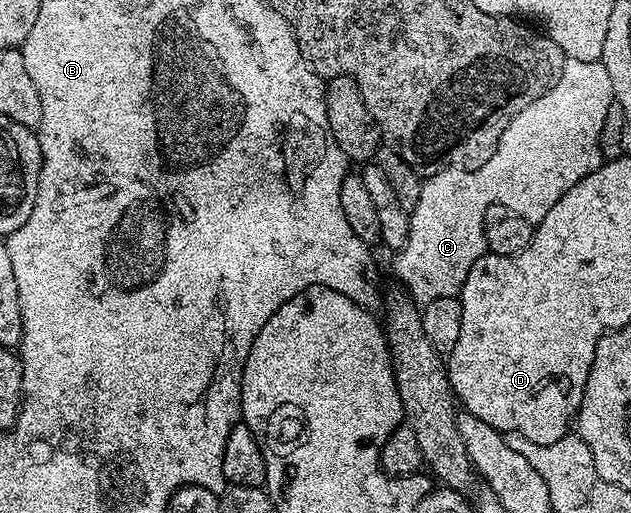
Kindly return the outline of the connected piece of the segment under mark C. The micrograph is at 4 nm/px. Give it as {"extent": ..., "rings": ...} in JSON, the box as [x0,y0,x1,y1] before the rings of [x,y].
{"extent":[394,59,614,305],"rings":[[[567,59],[564,73],[560,73],[560,81],[544,93],[544,97],[536,97],[532,105],[527,105],[508,121],[508,129],[502,134],[500,158],[489,159],[483,167],[463,169],[446,167],[435,175],[422,179],[420,201],[416,201],[416,209],[410,212],[410,232],[404,246],[397,248],[394,259],[394,271],[398,274],[397,282],[401,284],[407,295],[419,305],[425,305],[436,298],[461,296],[462,286],[476,261],[487,254],[484,237],[484,213],[488,205],[499,203],[514,207],[530,223],[541,223],[542,218],[588,173],[602,166],[602,150],[600,149],[600,129],[604,125],[604,116],[608,113],[608,105],[614,102],[612,81],[601,61],[576,61]]]}

